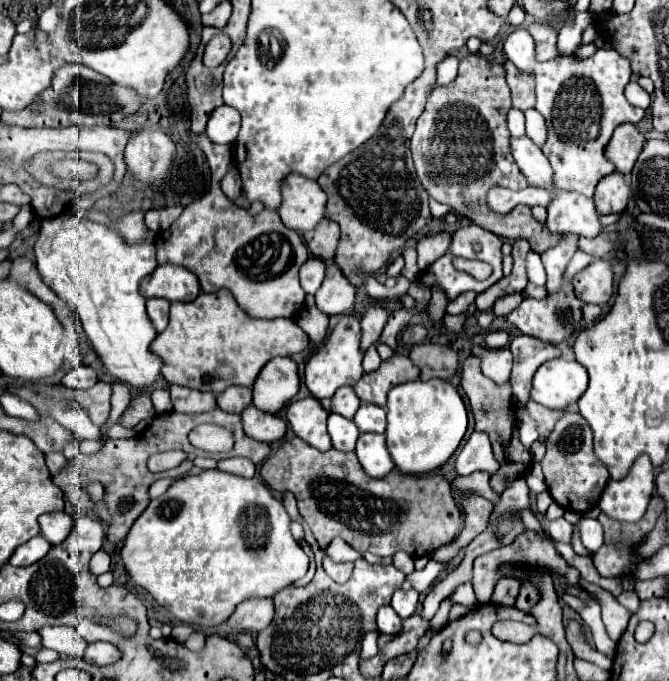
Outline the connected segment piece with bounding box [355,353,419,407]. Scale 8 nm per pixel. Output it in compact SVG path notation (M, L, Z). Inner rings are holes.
M393 353L391 359L383 361L381 367L373 373L365 373L355 385L355 393L363 403L375 403L385 407L387 393L391 387L419 379L419 369L403 353Z

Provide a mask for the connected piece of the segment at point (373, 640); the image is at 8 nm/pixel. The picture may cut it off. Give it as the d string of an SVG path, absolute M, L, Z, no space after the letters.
M369 633L369 635L363 639L361 661L367 661L367 659L371 659L371 657L377 655L377 637L379 637L379 633Z

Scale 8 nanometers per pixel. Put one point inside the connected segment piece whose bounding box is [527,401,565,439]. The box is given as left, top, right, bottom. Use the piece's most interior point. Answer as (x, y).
(546, 418)

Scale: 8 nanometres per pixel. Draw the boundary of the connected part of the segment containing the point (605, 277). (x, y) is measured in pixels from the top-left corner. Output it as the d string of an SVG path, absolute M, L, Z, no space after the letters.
M597 259L573 277L575 293L585 303L605 305L613 295L613 269L609 261Z

